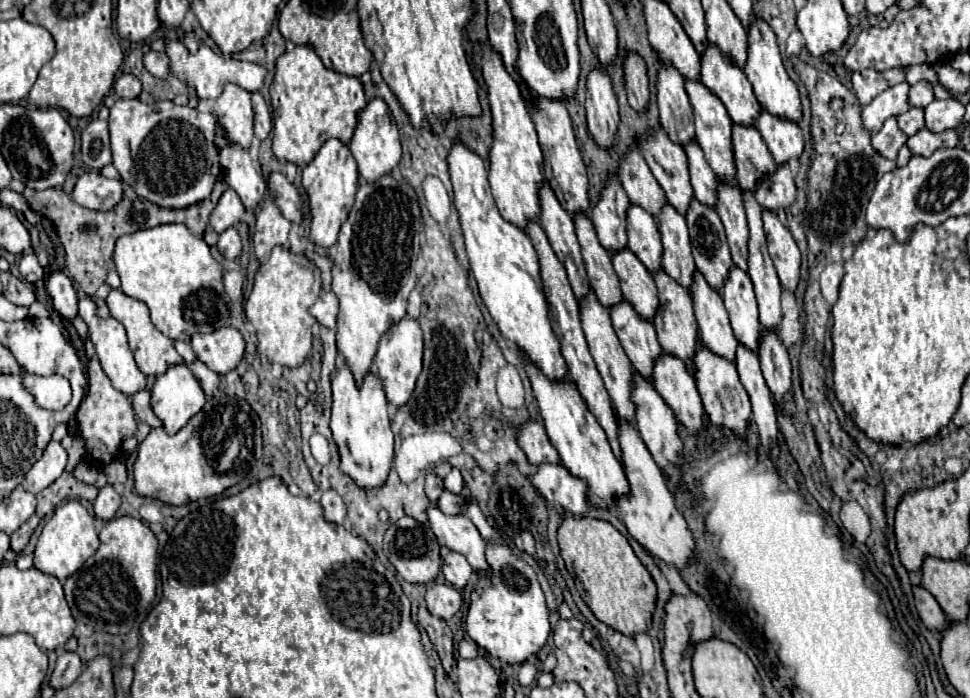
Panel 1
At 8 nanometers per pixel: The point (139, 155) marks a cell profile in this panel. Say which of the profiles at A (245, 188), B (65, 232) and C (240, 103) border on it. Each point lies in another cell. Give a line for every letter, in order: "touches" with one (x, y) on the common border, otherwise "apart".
A: touches (219, 164)
B: touches (181, 207)
C: touches (216, 119)

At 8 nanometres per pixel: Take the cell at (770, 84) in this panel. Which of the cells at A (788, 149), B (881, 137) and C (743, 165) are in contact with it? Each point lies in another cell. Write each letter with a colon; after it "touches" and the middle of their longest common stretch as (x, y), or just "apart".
A: touches (780, 116)
B: apart
C: apart

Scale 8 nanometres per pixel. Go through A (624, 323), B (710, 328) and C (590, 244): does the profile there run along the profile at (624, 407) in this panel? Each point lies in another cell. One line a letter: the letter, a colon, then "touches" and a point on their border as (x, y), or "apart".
A: touches (619, 341)
B: apart
C: touches (598, 299)

